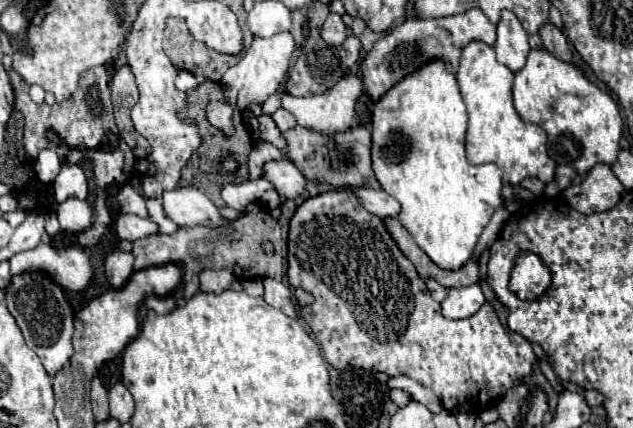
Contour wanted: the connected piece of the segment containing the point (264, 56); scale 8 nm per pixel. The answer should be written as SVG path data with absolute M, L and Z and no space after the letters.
M280 32L280 34L274 34L270 38L256 36L252 46L246 50L244 58L236 66L232 66L220 80L222 88L230 96L230 102L236 104L240 110L246 110L250 102L262 104L270 94L274 94L280 88L282 78L288 72L290 56L294 50L296 50L296 42L294 42L290 32Z

